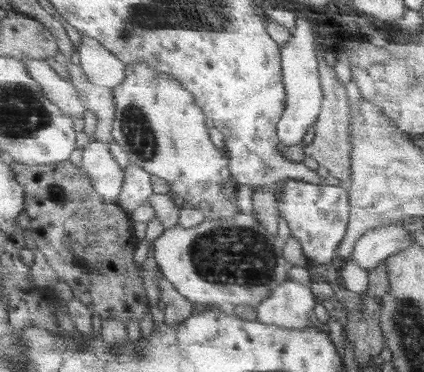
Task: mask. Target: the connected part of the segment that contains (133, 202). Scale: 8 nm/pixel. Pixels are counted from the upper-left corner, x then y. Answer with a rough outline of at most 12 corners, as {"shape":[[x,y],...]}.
{"shape":[[137,164],[126,170],[118,206],[132,219],[154,193],[153,174]]}

